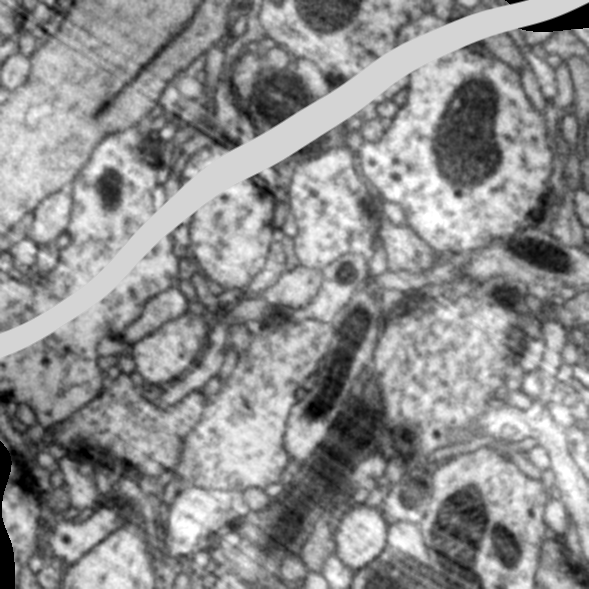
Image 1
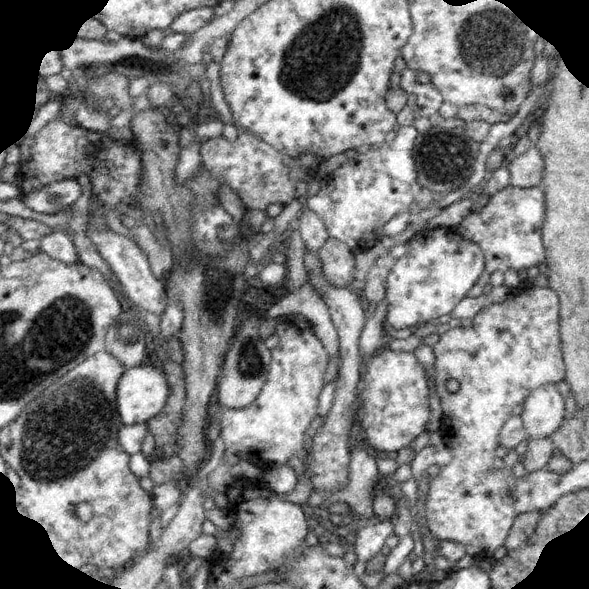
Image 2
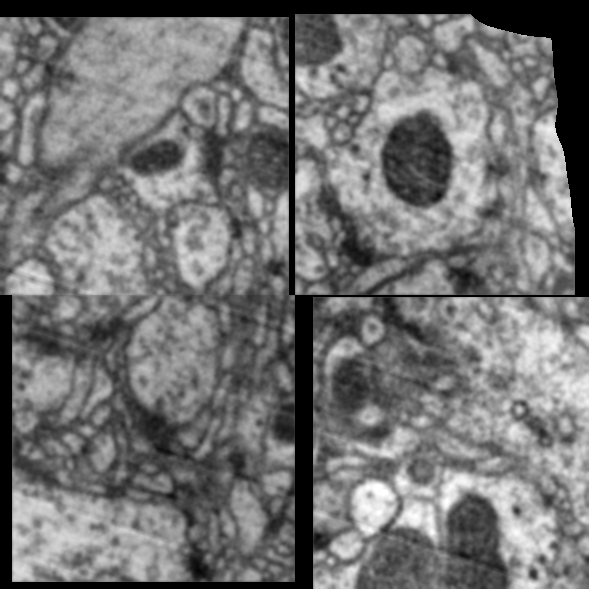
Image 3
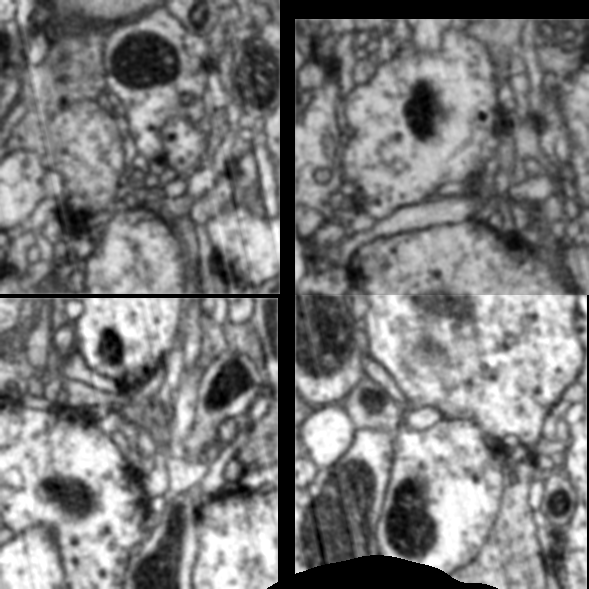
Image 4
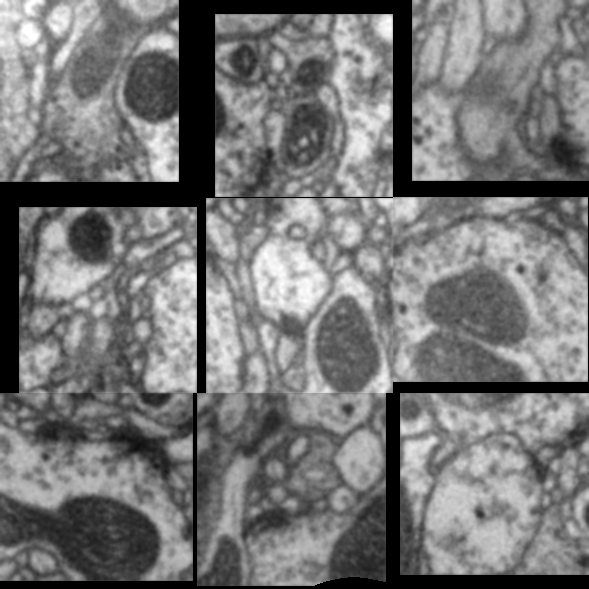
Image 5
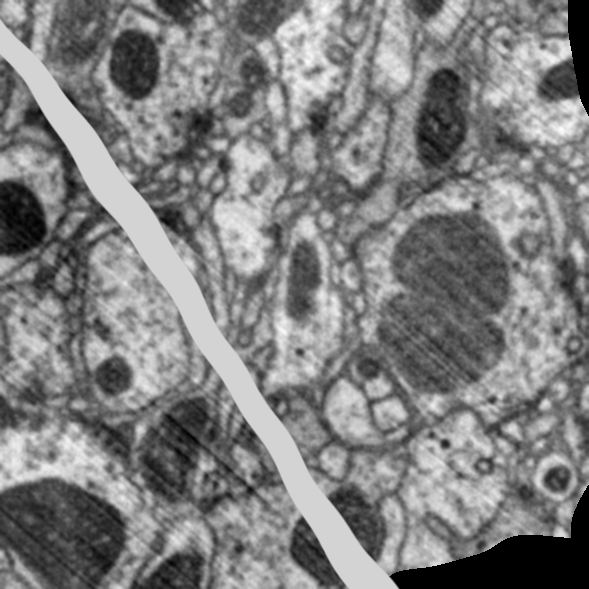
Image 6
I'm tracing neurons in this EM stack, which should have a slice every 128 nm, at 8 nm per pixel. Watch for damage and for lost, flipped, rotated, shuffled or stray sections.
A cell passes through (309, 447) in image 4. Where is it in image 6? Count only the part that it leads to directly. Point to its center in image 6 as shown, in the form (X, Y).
(347, 411)

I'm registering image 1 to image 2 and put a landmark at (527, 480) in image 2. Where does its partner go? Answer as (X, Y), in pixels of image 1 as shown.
(12, 295)

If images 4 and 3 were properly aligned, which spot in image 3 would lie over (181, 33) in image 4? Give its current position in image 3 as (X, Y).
(189, 127)

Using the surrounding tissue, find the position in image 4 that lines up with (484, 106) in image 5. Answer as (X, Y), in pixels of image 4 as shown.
(448, 111)

